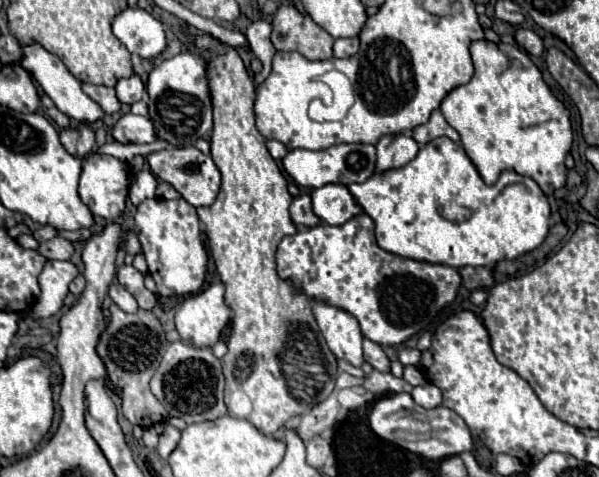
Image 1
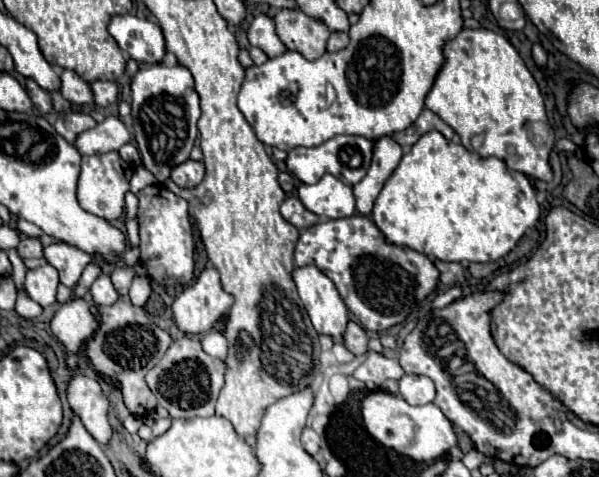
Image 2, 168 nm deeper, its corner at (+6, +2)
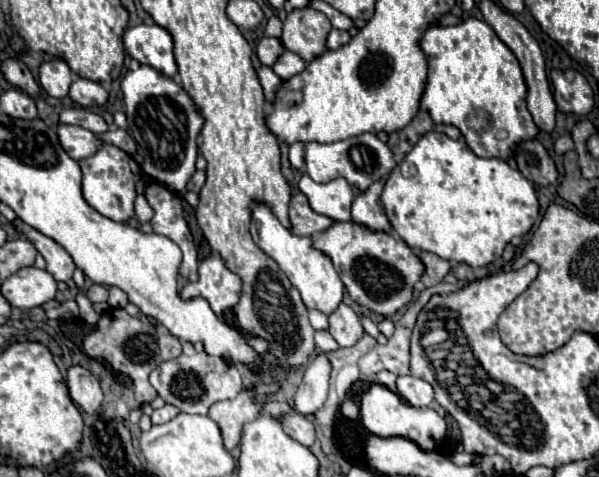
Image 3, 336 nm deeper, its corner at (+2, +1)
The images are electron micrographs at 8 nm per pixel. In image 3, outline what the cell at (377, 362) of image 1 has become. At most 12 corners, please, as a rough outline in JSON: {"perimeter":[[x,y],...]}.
{"perimeter":[[345,303],[329,315],[329,333],[341,347],[351,347],[365,331]]}

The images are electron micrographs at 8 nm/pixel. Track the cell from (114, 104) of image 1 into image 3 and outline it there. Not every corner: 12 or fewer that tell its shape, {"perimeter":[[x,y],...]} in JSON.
{"perimeter":[[63,59],[41,65],[39,83],[51,97],[67,97],[73,73]]}

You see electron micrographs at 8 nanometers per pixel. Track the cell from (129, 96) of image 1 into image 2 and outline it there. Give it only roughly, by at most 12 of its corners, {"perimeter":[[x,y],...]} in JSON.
{"perimeter":[[93,82],[95,106],[117,102],[115,82]]}

